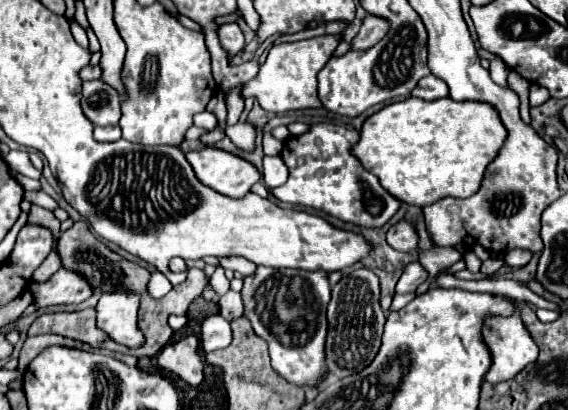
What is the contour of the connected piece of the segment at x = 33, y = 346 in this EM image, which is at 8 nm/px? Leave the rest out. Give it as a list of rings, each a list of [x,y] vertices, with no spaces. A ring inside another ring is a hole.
[[[39,334],[39,336],[29,336],[21,348],[19,354],[19,370],[25,370],[29,366],[29,362],[47,346],[71,346],[71,348],[83,348],[83,350],[91,350],[85,342],[79,340],[71,340],[59,334]]]

